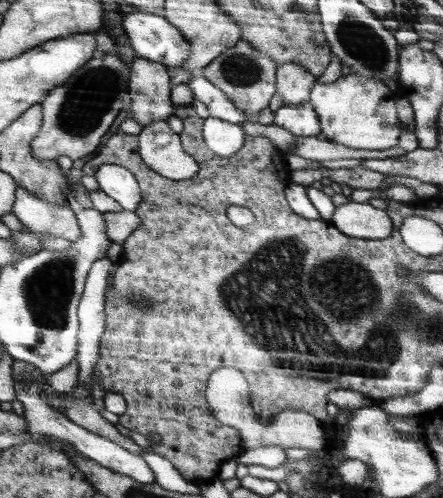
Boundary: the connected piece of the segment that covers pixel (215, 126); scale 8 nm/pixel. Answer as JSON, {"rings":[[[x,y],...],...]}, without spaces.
{"rings":[[[208,117],[204,124],[204,139],[206,146],[220,157],[230,157],[236,153],[244,141],[247,133],[241,125],[222,121],[218,117]]]}

